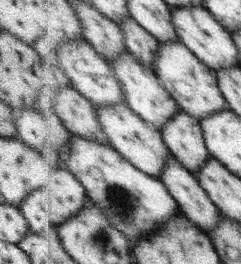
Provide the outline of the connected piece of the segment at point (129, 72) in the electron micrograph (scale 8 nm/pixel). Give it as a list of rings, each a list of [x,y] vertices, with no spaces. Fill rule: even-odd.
[[[129,51],[123,53],[117,61],[113,61],[115,75],[122,83],[123,92],[125,92],[126,103],[135,113],[139,114],[146,122],[151,124],[156,129],[161,129],[171,121],[181,108],[178,101],[171,95],[171,92],[162,85],[157,73],[151,67],[143,65],[135,55]]]

